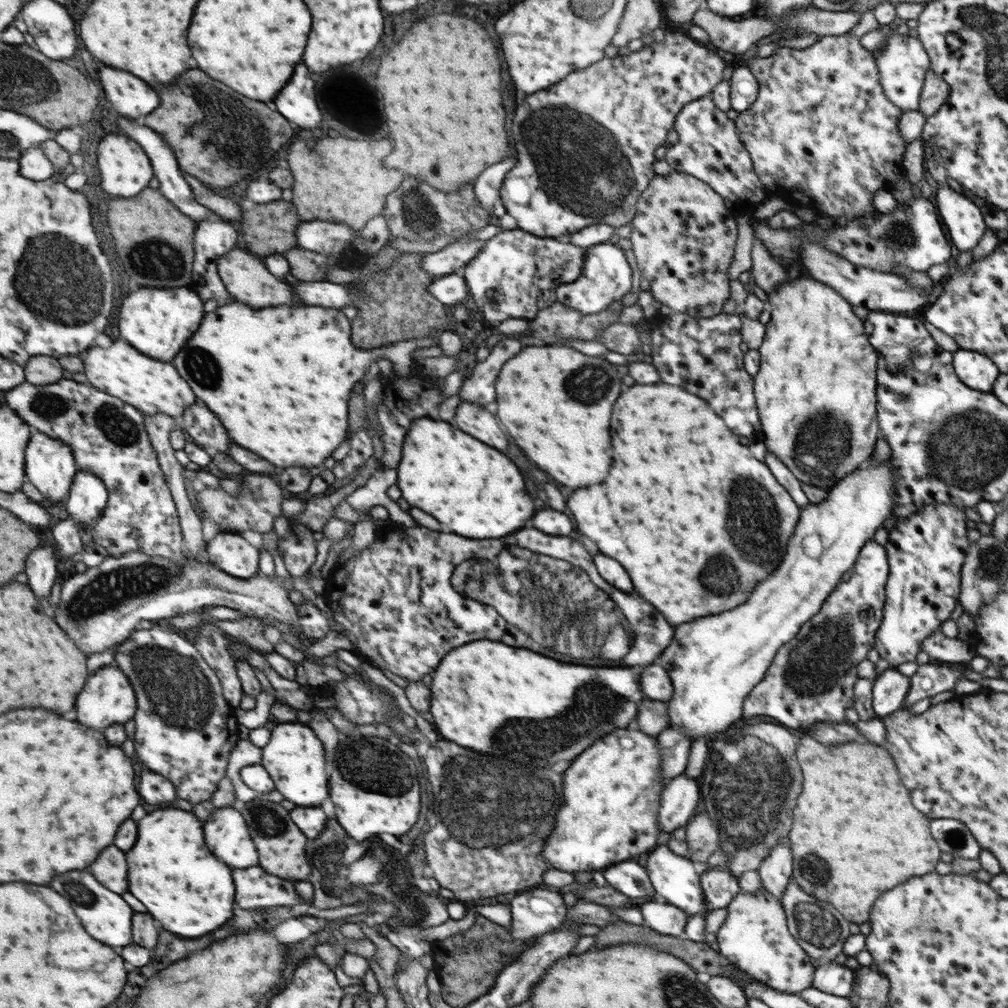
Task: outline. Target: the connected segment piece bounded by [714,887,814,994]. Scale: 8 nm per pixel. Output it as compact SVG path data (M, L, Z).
M763 887L753 893L753 900L732 900L726 906L723 924L715 933L717 953L754 980L779 992L797 994L811 986L814 976L809 956L793 940L786 925L782 905Z

